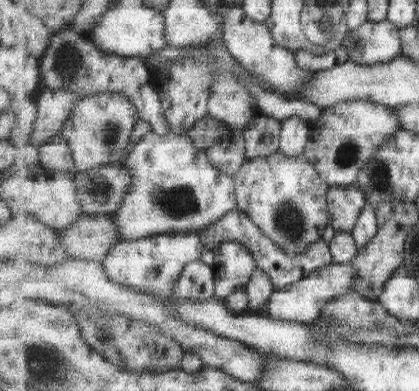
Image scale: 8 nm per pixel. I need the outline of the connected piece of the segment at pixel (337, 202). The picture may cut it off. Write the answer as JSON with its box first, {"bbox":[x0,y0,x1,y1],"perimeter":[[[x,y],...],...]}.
{"bbox":[329,186,370,232],"perimeter":[[[334,186],[329,195],[332,225],[340,231],[353,232],[364,210],[370,205],[368,194],[358,186]]]}

